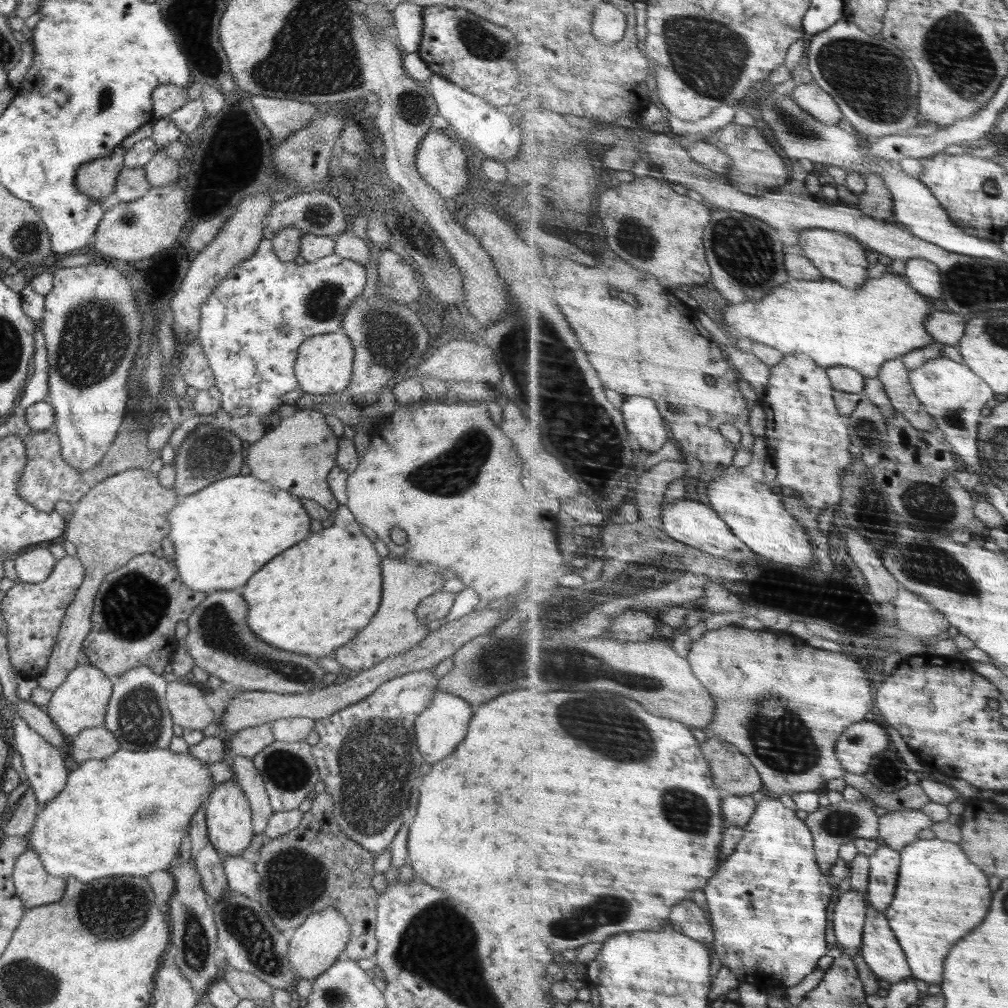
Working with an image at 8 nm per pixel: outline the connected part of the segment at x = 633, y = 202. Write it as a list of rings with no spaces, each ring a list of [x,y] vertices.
[[[636,177],[634,181],[623,182],[610,190],[602,190],[598,195],[600,200],[600,216],[604,220],[608,232],[609,246],[620,258],[636,268],[646,272],[654,272],[657,280],[670,290],[677,290],[678,286],[686,284],[706,284],[713,281],[713,269],[707,256],[705,246],[705,230],[713,222],[714,207],[706,203],[693,200],[690,194],[679,194],[672,185],[662,184],[653,177]]]

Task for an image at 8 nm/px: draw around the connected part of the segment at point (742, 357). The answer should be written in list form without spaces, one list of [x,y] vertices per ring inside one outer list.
[[[724,343],[728,359],[740,372],[742,378],[753,385],[759,398],[765,397],[770,389],[772,367],[753,352],[745,351],[735,344]]]

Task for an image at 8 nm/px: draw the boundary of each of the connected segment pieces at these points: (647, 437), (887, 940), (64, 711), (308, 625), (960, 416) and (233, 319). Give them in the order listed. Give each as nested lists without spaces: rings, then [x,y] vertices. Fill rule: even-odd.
[[[628,396],[624,412],[626,426],[641,448],[650,452],[662,450],[662,446],[668,442],[668,428],[656,400],[646,396]]]
[[[869,902],[869,918],[866,919],[863,954],[872,970],[891,984],[904,979],[915,978],[909,957],[904,954],[896,932],[892,930],[886,913],[878,910]]]
[[[89,662],[79,663],[68,672],[64,683],[51,693],[49,703],[43,708],[51,717],[54,726],[65,736],[75,737],[84,728],[102,727],[108,701],[112,696],[113,679],[92,666]]]
[[[339,505],[335,511],[333,511],[332,525],[327,528],[322,528],[318,532],[311,532],[303,541],[296,543],[294,548],[288,548],[286,552],[278,554],[274,560],[270,560],[268,564],[264,564],[264,568],[260,568],[248,582],[246,586],[241,586],[238,590],[239,593],[246,599],[248,603],[248,627],[252,628],[262,640],[266,640],[268,644],[276,646],[276,648],[284,648],[284,650],[290,650],[290,652],[298,652],[298,654],[308,654],[312,660],[317,658],[334,654],[334,651],[346,644],[352,638],[355,638],[356,632],[362,630],[366,626],[370,619],[374,616],[374,613],[378,610],[381,602],[382,594],[382,569],[381,569],[381,557],[377,554],[374,548],[374,543],[368,539],[368,536],[364,535],[360,524],[354,518],[354,515],[350,512],[347,505]]]
[[[944,356],[914,369],[910,378],[922,404],[925,404],[929,414],[938,422],[938,431],[954,445],[954,451],[962,457],[969,469],[984,474],[980,458],[980,436],[982,412],[986,404],[996,396],[991,384],[964,362],[956,362]]]
[[[263,237],[254,254],[228,272],[199,307],[197,338],[212,368],[215,386],[221,392],[222,409],[230,417],[269,416],[284,405],[284,394],[299,389],[294,375],[299,347],[312,336],[342,332],[342,317],[366,286],[365,270],[362,264],[334,253],[315,261],[282,261],[274,251],[272,241]]]

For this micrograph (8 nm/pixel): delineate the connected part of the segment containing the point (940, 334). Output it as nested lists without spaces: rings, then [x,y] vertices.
[[[941,308],[926,320],[926,327],[940,343],[958,347],[966,335],[968,323],[962,314]]]

